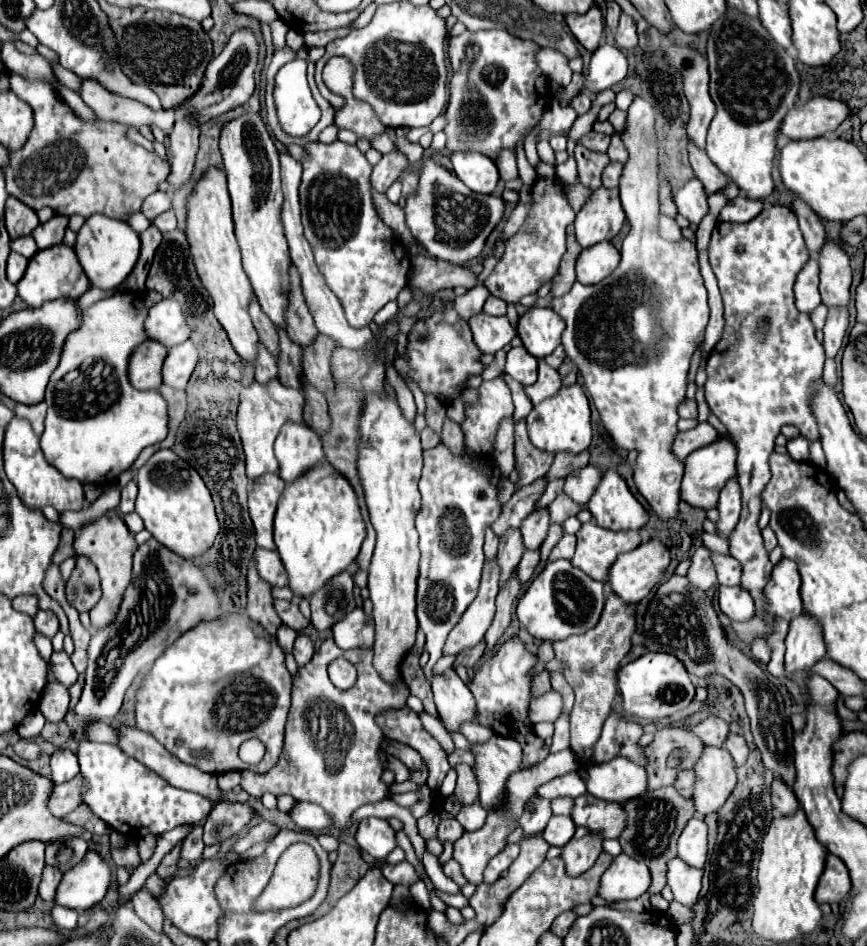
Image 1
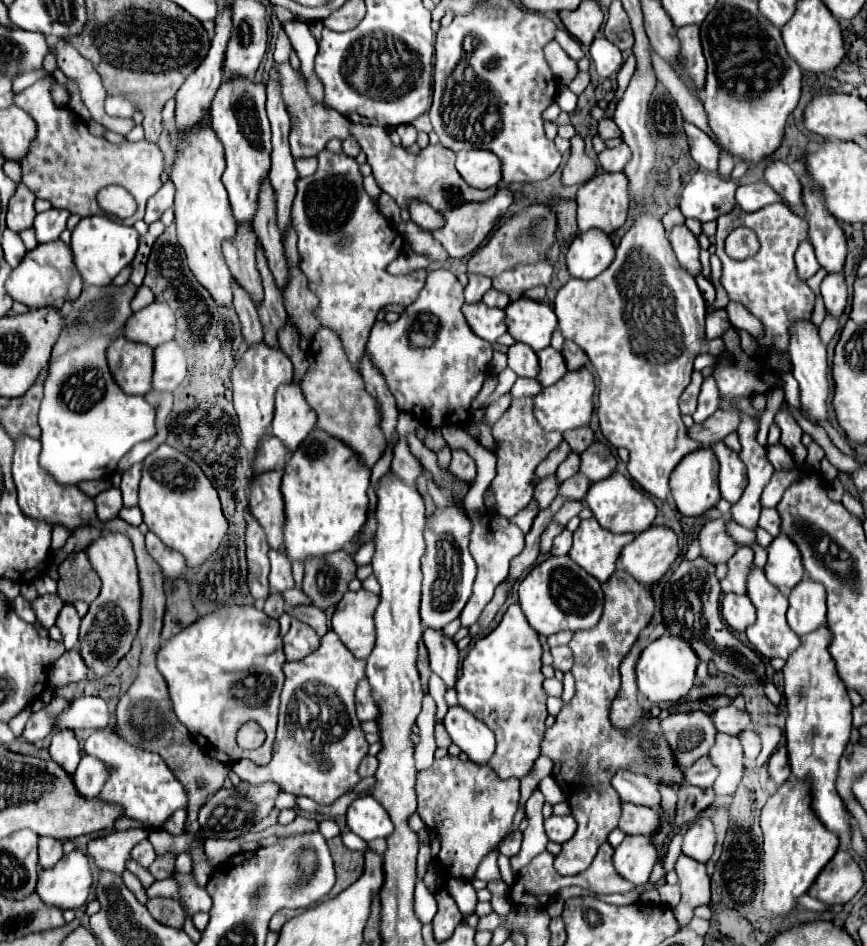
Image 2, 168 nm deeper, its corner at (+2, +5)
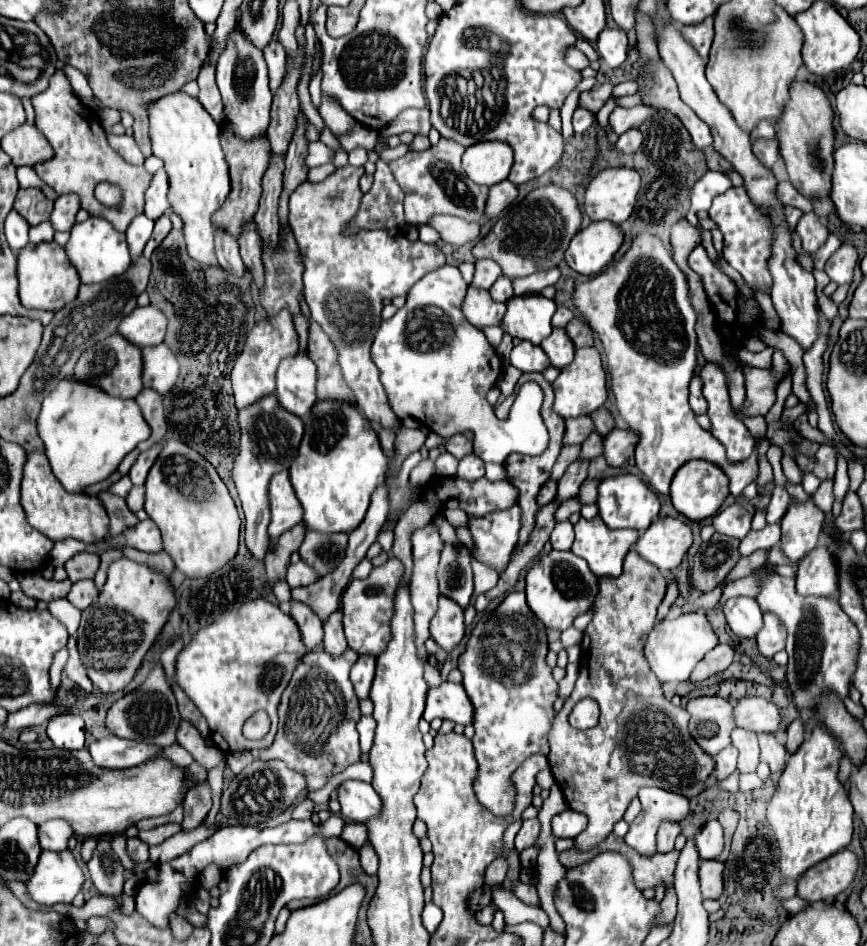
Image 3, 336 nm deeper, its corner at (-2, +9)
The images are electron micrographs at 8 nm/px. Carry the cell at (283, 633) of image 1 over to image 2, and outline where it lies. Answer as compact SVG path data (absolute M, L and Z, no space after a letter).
M271 593L269 595L269 599L265 601L265 613L269 615L269 617L273 617L273 619L279 619L281 615L283 615L283 611L285 611L285 603L283 603L283 599L281 599L281 593Z

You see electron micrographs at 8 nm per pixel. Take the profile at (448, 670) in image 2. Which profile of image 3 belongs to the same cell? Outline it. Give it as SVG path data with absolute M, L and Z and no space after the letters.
M439 595L439 609L431 619L431 637L447 651L451 651L463 637L465 637L465 625L463 625L463 609L453 603L453 599L445 599L445 595Z

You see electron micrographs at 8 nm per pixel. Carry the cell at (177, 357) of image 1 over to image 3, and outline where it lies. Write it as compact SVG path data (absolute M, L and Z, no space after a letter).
M161 343L155 347L143 347L141 355L143 355L143 385L155 389L161 395L171 391L179 375L179 363L175 353L165 343Z

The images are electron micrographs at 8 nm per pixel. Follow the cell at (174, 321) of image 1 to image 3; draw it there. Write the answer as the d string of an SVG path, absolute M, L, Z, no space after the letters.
M153 305L137 307L133 309L121 323L119 333L137 347L149 347L159 345L165 337L167 329L167 317Z

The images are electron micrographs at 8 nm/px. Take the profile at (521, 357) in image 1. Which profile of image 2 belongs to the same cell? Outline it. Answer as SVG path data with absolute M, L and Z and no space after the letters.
M515 343L509 347L507 351L507 361L509 367L519 375L519 377L535 377L539 371L539 363L537 363L537 355L533 349L529 349L529 345L525 343Z

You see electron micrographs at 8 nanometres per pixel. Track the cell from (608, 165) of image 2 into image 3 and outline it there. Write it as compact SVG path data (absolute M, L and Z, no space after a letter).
M629 129L629 131L619 135L619 141L617 141L615 147L623 153L635 153L641 147L641 141L643 141L641 131L639 129Z

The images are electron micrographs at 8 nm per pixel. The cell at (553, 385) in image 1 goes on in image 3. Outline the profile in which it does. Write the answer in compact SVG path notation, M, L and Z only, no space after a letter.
M555 327L553 333L545 341L541 341L541 347L549 355L551 365L557 369L563 369L565 365L569 365L573 361L575 347L573 347L573 341L569 339L565 329Z

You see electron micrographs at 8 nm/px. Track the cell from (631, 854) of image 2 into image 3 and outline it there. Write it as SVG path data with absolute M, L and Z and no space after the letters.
M659 787L641 789L639 799L643 811L629 825L625 841L641 855L653 855L657 827L661 825L661 821L683 821L689 815L689 799L671 791L663 791Z

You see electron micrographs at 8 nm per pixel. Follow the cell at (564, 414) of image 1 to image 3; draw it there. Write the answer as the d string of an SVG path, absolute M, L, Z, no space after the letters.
M597 347L575 349L575 359L571 361L571 365L561 369L561 375L553 381L553 391L555 391L553 409L559 415L563 415L565 419L589 415L595 409L599 409L607 399L607 375L605 375L605 369L601 363L601 353L597 351Z

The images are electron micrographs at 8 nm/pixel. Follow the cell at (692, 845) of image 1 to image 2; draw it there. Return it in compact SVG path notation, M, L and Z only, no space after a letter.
M711 819L695 821L683 837L683 853L699 863L707 863L713 855L715 831Z

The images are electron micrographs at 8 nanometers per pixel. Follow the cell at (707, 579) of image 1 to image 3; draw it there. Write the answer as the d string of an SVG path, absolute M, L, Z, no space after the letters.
M733 503L713 517L713 525L717 533L743 539L751 529L751 519L753 515L747 509L743 509L739 503Z

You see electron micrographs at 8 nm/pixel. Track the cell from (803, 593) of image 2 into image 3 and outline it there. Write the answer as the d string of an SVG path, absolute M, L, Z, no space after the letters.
M821 545L801 559L795 579L801 595L837 595L837 567L833 567L833 555L829 555Z

